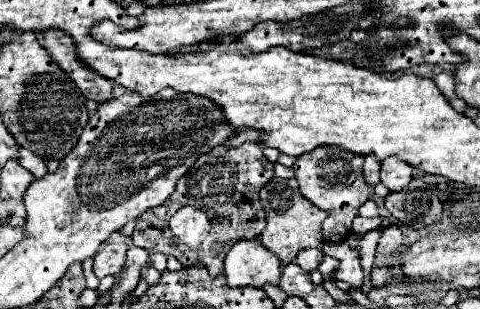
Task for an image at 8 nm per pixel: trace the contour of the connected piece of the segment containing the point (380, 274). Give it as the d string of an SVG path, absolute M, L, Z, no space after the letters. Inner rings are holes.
M386 265L374 267L374 269L372 269L372 281L374 281L376 287L386 287L386 285L390 285L390 283L392 283L392 273L390 273L390 269L388 269Z

